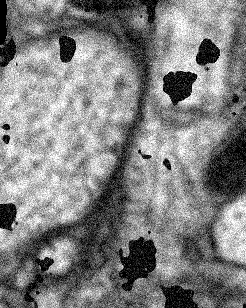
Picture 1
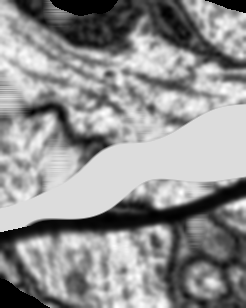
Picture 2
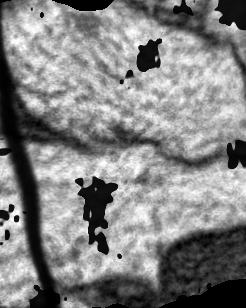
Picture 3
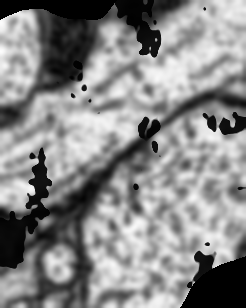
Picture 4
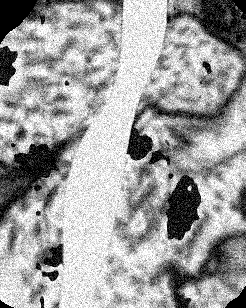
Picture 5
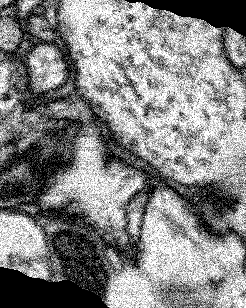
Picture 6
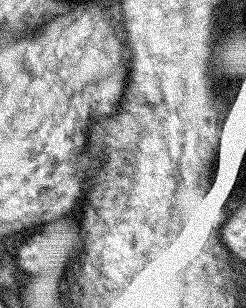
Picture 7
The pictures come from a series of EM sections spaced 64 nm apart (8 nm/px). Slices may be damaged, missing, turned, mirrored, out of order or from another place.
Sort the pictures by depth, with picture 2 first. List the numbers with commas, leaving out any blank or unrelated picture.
2, 3, 5, 7, 4, 1, 6

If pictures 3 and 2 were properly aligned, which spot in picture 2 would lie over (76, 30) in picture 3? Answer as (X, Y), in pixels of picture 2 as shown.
(88, 285)

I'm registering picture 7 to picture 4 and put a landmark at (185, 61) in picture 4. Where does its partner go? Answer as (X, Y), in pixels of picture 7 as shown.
(165, 56)

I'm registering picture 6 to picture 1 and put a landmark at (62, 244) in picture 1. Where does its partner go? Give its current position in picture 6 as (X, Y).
(58, 69)

